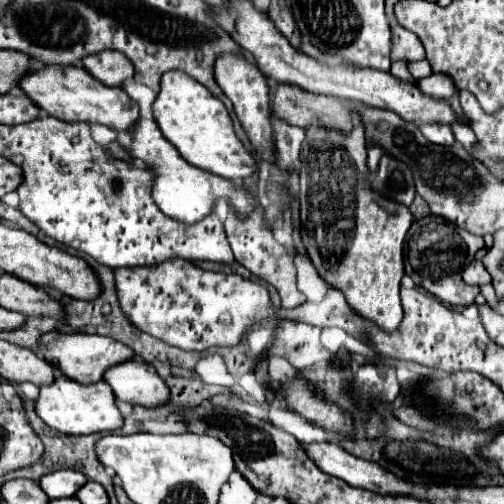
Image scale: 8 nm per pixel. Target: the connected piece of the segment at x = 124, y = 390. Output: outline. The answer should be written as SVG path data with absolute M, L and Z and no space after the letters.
M141 358L109 368L105 372L105 382L111 384L117 400L145 408L165 406L171 398L169 386L157 374L155 366Z

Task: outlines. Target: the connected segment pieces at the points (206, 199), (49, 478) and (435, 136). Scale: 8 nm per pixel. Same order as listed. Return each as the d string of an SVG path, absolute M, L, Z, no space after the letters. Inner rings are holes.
M153 118L139 120L137 126L131 130L131 136L133 136L133 144L127 150L133 158L143 160L145 164L153 164L153 168L155 168L153 200L161 208L161 212L167 214L169 218L175 218L185 224L195 224L213 210L213 206L219 198L225 198L229 202L229 206L233 206L239 212L241 218L245 218L253 210L255 200L241 186L233 186L229 180L215 176L211 172L205 172L201 168L195 168L189 162L185 162L181 158L181 154L177 152L177 148L169 140L165 140L165 136L161 134L161 130L157 128L157 122Z
M57 470L51 474L45 474L39 484L43 492L53 500L53 498L71 498L77 494L81 486L85 486L87 476L77 472L77 470Z
M419 124L419 130L433 144L441 144L441 146L455 144L455 136L451 132L451 126L445 126L445 124Z

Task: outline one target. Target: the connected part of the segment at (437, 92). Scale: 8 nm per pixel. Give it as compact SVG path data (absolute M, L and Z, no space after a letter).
M434 72L432 75L418 80L417 85L425 94L446 100L450 99L457 90L453 80L441 72Z

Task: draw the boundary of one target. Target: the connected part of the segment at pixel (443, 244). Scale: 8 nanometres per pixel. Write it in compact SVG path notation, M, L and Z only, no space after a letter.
M437 216L415 220L405 240L405 272L413 278L417 286L423 286L441 302L447 302L453 306L469 306L475 302L475 296L479 294L479 286L465 284L461 280L461 272L465 264L473 260L473 254L479 248L483 248L483 238L477 238L467 231L459 230L455 224L449 224L449 220L443 220Z

